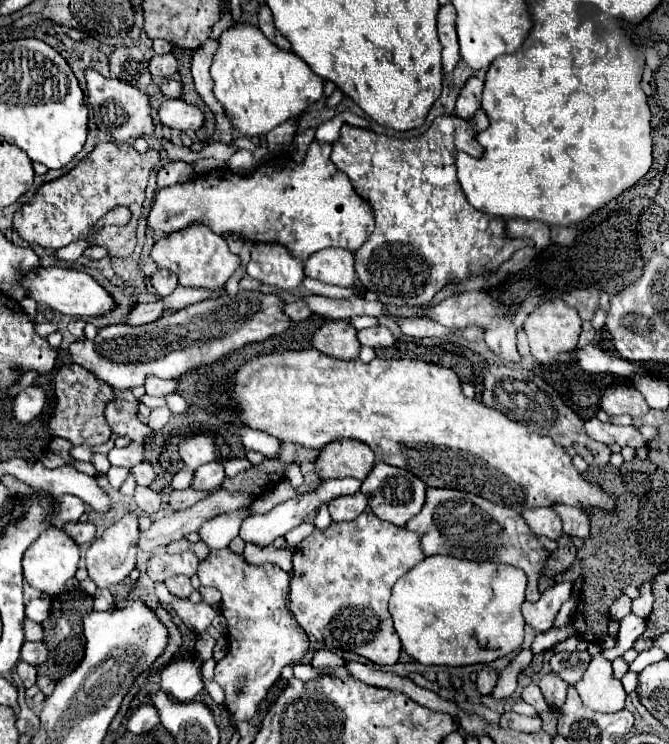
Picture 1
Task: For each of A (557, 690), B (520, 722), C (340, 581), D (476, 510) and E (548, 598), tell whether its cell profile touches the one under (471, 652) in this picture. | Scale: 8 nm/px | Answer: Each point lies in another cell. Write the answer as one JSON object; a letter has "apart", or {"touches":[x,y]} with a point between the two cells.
{"A":"apart","B":"apart","C":{"touches":[389,599]},"D":{"touches":[488,560]},"E":{"touches":[522,612]}}

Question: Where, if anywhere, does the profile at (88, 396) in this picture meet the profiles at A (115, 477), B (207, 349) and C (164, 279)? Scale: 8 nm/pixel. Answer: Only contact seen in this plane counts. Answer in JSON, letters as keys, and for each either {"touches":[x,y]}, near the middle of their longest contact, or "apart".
{"A":"apart","B":{"touches":[93,374]},"C":"apart"}

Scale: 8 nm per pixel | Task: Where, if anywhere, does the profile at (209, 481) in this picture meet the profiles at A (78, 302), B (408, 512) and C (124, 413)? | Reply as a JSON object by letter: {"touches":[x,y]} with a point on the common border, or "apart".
{"A":"apart","B":"apart","C":"apart"}

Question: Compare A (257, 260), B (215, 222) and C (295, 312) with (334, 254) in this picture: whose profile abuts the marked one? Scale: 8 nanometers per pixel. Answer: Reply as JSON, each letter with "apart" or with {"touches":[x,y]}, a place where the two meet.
{"A":{"touches":[303,269]},"B":{"touches":[328,248]},"C":"apart"}

